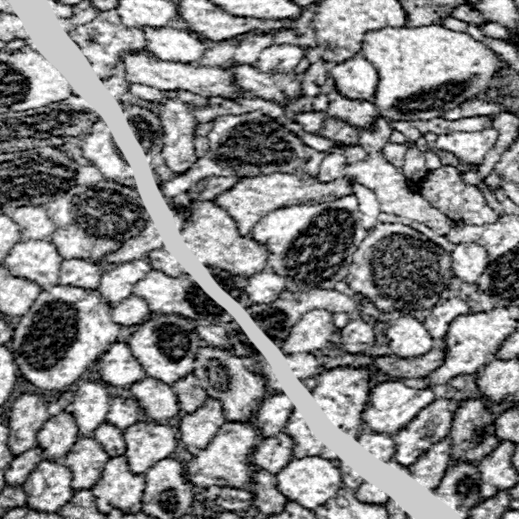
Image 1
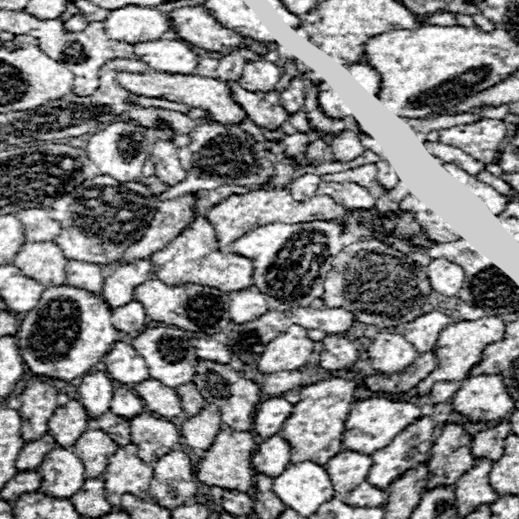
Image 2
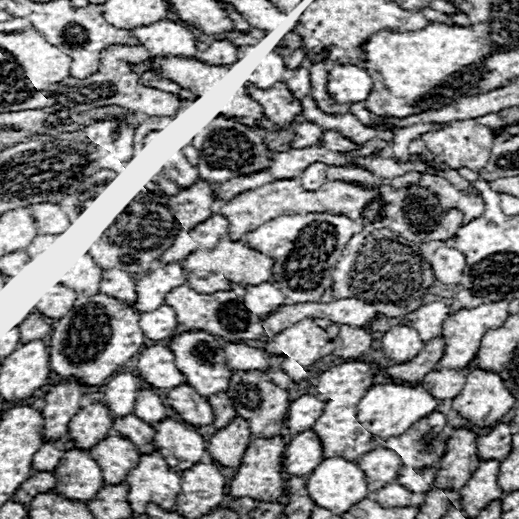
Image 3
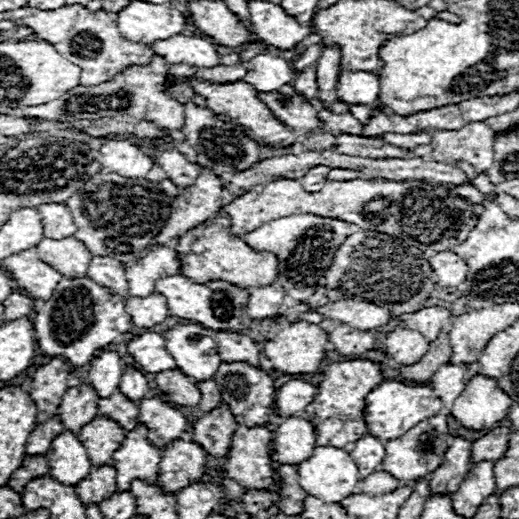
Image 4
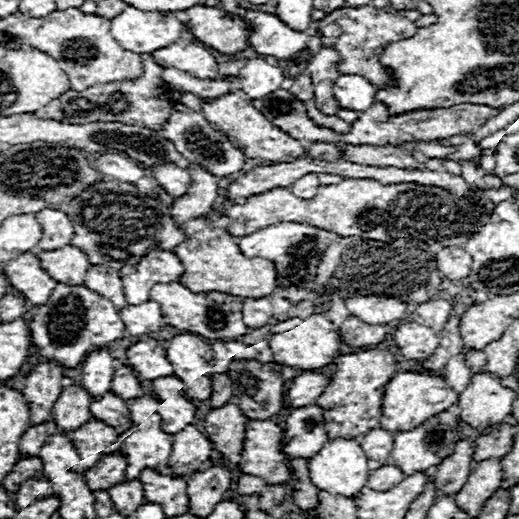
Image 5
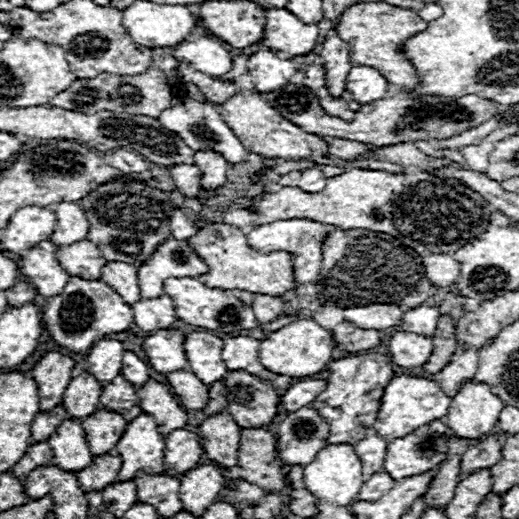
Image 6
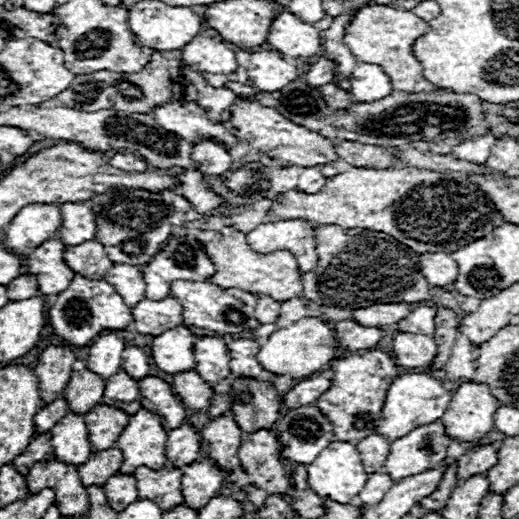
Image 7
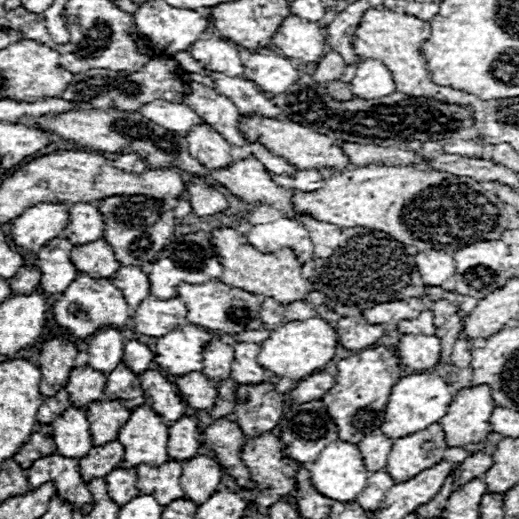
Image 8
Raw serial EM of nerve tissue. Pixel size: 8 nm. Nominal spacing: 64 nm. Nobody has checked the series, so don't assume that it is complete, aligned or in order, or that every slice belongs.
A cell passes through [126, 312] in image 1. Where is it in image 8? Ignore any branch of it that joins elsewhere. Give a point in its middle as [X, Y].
[157, 318]

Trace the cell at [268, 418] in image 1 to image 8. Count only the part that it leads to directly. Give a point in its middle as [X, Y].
[318, 385]

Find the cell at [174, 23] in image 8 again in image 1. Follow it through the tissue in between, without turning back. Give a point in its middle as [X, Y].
[140, 11]

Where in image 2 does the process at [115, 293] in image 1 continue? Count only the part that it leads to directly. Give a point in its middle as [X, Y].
[119, 288]

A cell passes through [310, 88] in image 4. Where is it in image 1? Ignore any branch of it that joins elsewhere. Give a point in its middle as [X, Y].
[314, 81]

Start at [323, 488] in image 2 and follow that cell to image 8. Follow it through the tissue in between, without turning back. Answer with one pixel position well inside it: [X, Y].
[340, 473]

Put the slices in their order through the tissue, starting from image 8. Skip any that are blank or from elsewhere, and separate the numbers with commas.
8, 7, 6, 5, 4, 3, 2, 1

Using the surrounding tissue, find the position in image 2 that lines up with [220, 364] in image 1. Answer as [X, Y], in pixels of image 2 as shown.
[212, 370]

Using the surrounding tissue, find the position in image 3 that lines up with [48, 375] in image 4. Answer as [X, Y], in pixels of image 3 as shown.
[63, 389]

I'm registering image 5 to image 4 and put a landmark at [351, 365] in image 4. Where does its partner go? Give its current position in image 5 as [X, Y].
[359, 358]

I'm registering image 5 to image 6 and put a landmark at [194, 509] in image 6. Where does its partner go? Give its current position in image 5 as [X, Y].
[202, 502]

